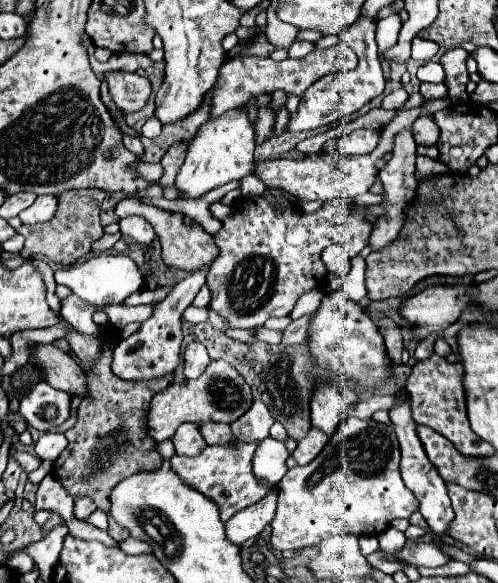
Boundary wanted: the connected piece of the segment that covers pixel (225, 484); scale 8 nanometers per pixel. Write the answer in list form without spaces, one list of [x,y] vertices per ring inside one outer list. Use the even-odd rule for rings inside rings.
[[[236,441],[240,445],[234,447],[224,447],[224,445],[212,445],[206,447],[198,457],[180,457],[174,455],[170,459],[170,467],[172,471],[192,489],[200,491],[202,495],[206,495],[208,499],[212,499],[218,505],[220,511],[220,519],[226,523],[234,513],[258,503],[268,487],[264,483],[258,483],[254,473],[252,473],[252,455],[258,447],[258,443],[242,443]]]

